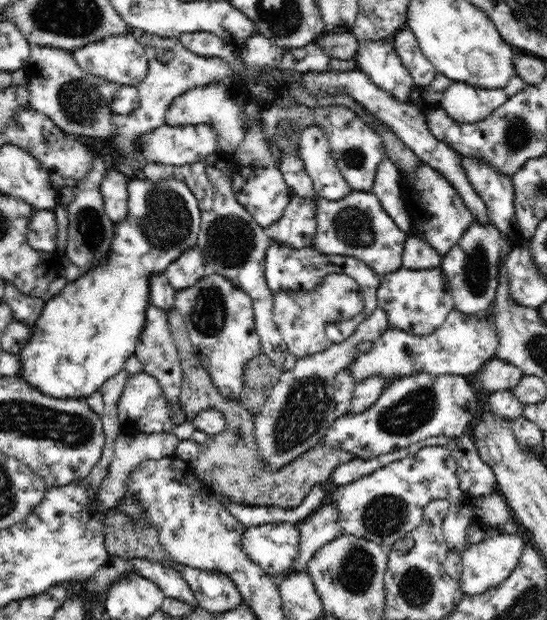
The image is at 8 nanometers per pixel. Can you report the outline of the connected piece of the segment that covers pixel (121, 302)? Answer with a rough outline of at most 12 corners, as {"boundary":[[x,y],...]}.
{"boundary":[[130,178],[102,264],[47,299],[19,377],[98,392],[135,354],[149,278],[197,246],[185,182]]}

